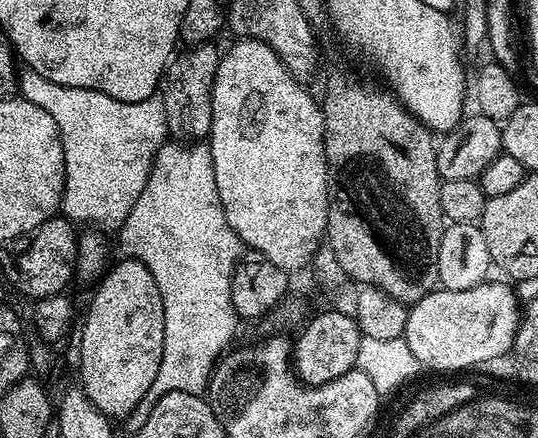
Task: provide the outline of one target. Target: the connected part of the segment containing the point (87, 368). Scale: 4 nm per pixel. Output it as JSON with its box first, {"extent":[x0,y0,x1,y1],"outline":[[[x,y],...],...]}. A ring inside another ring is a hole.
{"extent":[79,259,165,419],"outline":[[[119,259],[119,262],[112,264],[110,268],[104,272],[101,280],[94,286],[95,294],[91,297],[91,306],[87,309],[87,318],[83,321],[83,334],[79,337],[79,377],[81,388],[100,411],[106,417],[112,419],[125,419],[133,411],[133,407],[139,405],[141,399],[145,399],[145,391],[149,391],[149,387],[153,387],[153,379],[157,379],[157,371],[161,367],[161,355],[163,354],[163,344],[165,343],[165,311],[161,303],[161,291],[157,291],[157,283],[153,279],[153,275],[149,275],[149,267],[145,267],[139,261],[130,259]]]}

